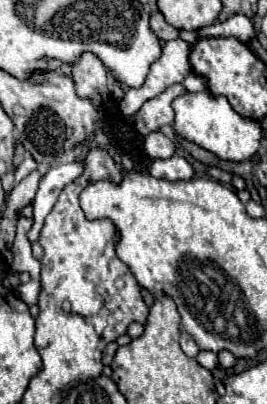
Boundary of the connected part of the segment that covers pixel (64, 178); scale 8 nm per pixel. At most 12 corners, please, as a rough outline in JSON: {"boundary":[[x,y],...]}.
{"boundary":[[81,162],[55,164],[39,182],[33,200],[35,242],[63,186],[83,172]]}

